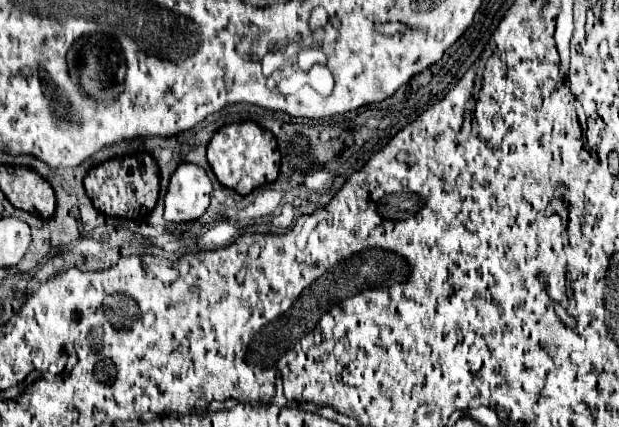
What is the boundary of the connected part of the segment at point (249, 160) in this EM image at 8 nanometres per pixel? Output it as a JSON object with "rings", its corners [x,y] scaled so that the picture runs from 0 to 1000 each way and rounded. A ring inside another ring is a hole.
{"rings":[[[393,283],[393,288],[360,293],[341,321],[334,340],[334,372],[357,433],[383,447],[386,457],[399,457],[409,443],[447,419],[454,368],[447,349],[447,326],[441,321],[438,307],[418,297],[409,283]]]}

